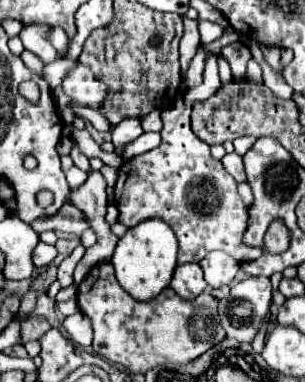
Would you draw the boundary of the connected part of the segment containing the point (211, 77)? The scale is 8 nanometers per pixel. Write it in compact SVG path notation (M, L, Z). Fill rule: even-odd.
M216 55L206 57L204 81L198 87L186 89L178 95L170 109L162 111L162 143L160 147L128 159L118 169L118 185L114 193L116 207L120 211L118 221L126 227L136 227L146 219L162 219L172 227L178 237L180 251L178 263L198 263L206 253L220 249L232 255L236 261L248 261L258 257L258 249L242 245L242 233L246 229L246 205L242 203L234 177L210 155L210 145L200 141L190 129L190 107L196 99L204 101L220 87Z

